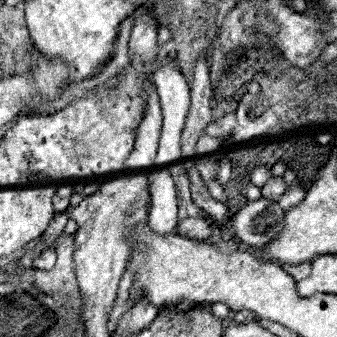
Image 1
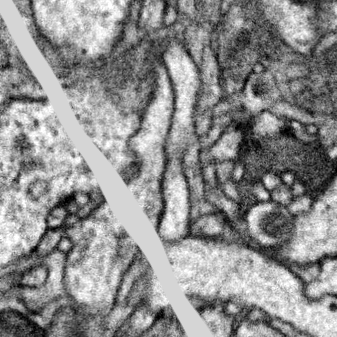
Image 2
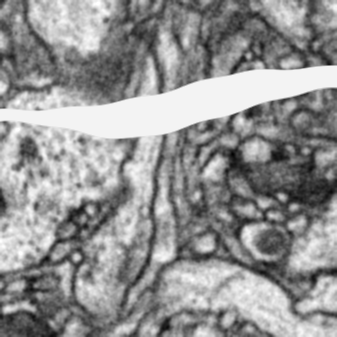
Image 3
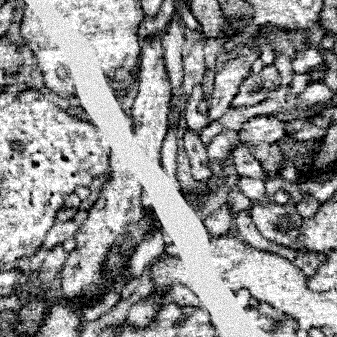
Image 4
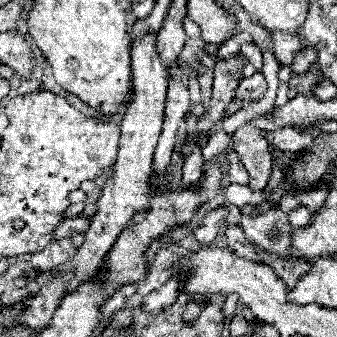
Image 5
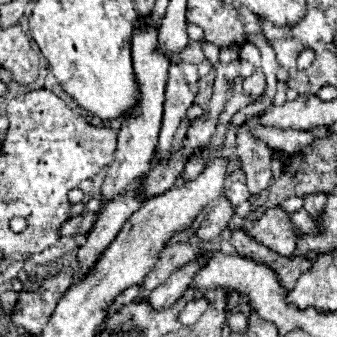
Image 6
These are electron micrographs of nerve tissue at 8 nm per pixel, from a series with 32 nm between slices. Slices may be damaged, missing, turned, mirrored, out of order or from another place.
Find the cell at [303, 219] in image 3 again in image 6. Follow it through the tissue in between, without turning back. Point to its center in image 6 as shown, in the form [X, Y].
[301, 220]

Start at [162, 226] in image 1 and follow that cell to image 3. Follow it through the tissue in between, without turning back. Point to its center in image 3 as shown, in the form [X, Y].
[165, 251]

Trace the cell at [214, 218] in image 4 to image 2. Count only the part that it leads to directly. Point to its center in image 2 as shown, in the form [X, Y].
[211, 226]

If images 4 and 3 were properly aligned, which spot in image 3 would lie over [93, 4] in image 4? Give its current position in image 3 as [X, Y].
[81, 3]

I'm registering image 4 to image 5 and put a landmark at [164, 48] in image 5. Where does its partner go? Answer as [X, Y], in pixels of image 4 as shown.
[170, 44]

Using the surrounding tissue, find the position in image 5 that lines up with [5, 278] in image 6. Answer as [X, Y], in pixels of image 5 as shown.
[5, 278]

